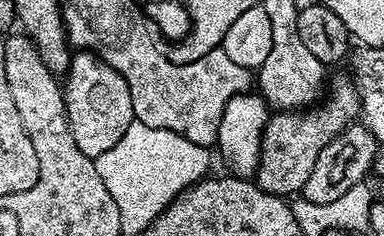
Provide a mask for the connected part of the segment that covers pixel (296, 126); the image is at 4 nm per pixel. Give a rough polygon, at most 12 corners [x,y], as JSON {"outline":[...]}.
{"outline":[[347,73],[328,106],[276,112],[260,137],[256,185],[299,195],[318,152],[357,121]]}

